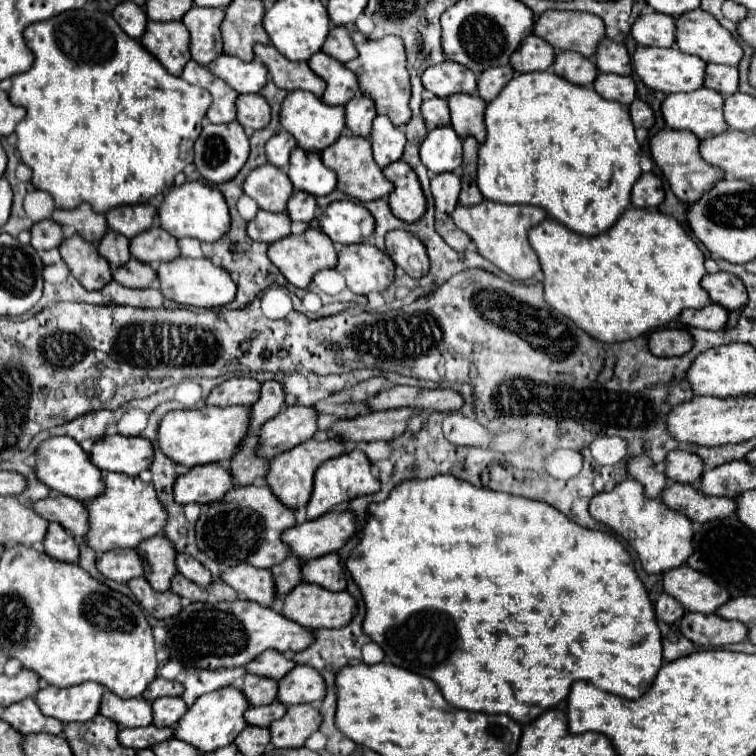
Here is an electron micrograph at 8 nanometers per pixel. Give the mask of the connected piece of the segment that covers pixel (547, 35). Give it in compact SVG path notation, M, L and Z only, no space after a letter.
M546 11L536 19L534 35L548 41L554 49L576 51L590 59L604 37L604 23L590 13Z

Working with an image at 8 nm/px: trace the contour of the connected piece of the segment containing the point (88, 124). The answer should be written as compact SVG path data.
M74 9L74 11L66 11L60 13L48 21L40 21L40 23L32 23L24 29L24 41L30 47L30 51L34 53L34 65L30 67L30 71L12 77L12 87L8 91L10 103L24 107L26 109L26 117L18 123L16 127L16 149L20 153L20 159L24 165L28 165L32 169L32 185L40 191L46 191L52 195L56 207L60 209L74 209L82 203L90 203L92 209L96 213L106 213L108 209L116 207L116 205L132 205L132 203L146 203L152 195L162 193L166 187L170 187L174 183L174 177L188 165L192 163L192 145L196 141L196 137L200 135L202 129L202 119L212 103L212 97L206 89L196 87L186 83L182 77L174 77L170 75L160 61L156 61L156 57L152 57L142 45L140 41L128 37L120 25L116 25L116 21L102 11L94 11L94 9Z

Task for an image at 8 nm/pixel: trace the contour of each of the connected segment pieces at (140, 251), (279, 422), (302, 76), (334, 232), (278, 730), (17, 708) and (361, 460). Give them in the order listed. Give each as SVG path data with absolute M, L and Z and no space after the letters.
M160 227L146 229L138 237L130 239L130 255L142 263L162 263L178 257L176 239Z
M290 405L284 407L278 417L266 421L260 429L258 453L266 459L274 459L280 453L296 447L298 443L312 439L318 431L318 411L314 407Z
M256 45L254 53L266 65L272 81L280 89L286 89L286 91L306 89L306 91L314 93L316 97L322 97L324 81L320 81L320 77L316 77L308 69L308 63L288 61L282 53L278 53L278 49L274 45Z
M334 201L330 203L324 213L318 217L318 225L320 231L324 235L328 235L332 239L334 245L352 245L352 243L362 243L366 239L370 239L372 229L374 229L374 221L372 215L358 203L354 201Z
M292 705L280 721L270 725L274 747L302 747L320 729L322 713L314 705Z
M32 697L6 707L2 719L24 735L28 735L28 733L60 735L64 729L64 725L60 721L56 721L56 717L46 717L44 713L40 713L40 709Z
M348 451L336 459L328 459L324 461L316 475L314 475L314 491L312 491L312 497L308 501L308 507L306 507L306 519L312 521L312 519L318 519L320 515L328 513L332 507L340 505L340 503L348 503L360 495L372 495L380 489L380 481L372 475L372 469L370 469L370 461L368 457L362 453L362 451Z

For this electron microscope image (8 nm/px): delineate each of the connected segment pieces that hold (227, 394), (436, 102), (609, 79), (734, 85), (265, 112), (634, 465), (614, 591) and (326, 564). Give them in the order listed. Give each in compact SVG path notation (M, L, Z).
M252 377L228 379L212 389L206 405L230 407L230 405L254 405L260 399L262 383Z
M432 97L432 99L428 99L428 101L422 103L420 111L422 111L424 123L426 123L428 129L440 127L440 125L448 125L448 123L450 123L450 111L448 111L446 99Z
M598 73L592 87L610 101L618 101L622 105L630 105L636 97L636 85L632 77L624 75L610 75L610 73Z
M706 65L704 87L714 89L722 95L732 95L738 91L738 69L728 65Z
M238 95L236 109L236 121L242 127L262 129L270 121L270 105L264 101L262 95Z
M638 455L628 461L628 473L632 479L644 485L644 493L652 499L660 499L664 487L668 485L668 477L658 471L656 463L648 455Z
M440 475L440 477L432 477L428 481L406 481L404 485L398 485L396 489L392 489L392 493L388 495L386 501L382 503L372 503L370 505L370 517L366 521L366 527L364 527L364 533L362 533L362 541L360 545L350 553L348 557L348 571L352 573L354 581L358 583L360 591L362 591L362 597L366 601L366 619L364 619L364 633L368 633L372 637L372 641L376 641L384 653L386 653L386 659L392 663L392 665L398 665L398 667L404 667L412 673L418 673L418 675L426 675L430 677L434 683L438 683L444 699L456 707L456 709L464 709L464 711L474 711L474 713L506 713L510 715L514 721L522 723L522 725L528 725L530 721L534 721L540 713L544 713L546 709L550 707L556 707L560 701L564 701L568 695L570 695L570 687L574 681L592 681L596 687L608 691L608 693L614 693L614 695L620 695L624 699L640 699L652 685L652 681L656 679L656 673L660 671L664 659L662 659L662 637L660 637L660 629L658 629L658 619L654 615L654 603L650 601L648 597L648 591L644 587L644 583L640 581L636 569L634 569L634 561L630 557L630 553L624 549L624 545L610 533L604 533L604 531L598 531L598 529L586 529L578 523L574 523L572 519L568 519L564 513L560 513L558 509L550 507L548 503L542 503L542 501L534 501L534 499L524 499L524 497L518 497L518 495L510 495L510 493L500 493L500 491L488 491L488 489L478 489L474 485L470 485L468 481L464 479L456 479L452 475Z
M328 553L320 559L306 561L302 567L302 573L304 573L304 581L324 585L332 591L342 591L342 589L346 589L346 583L348 583L344 569L340 565L338 553Z

